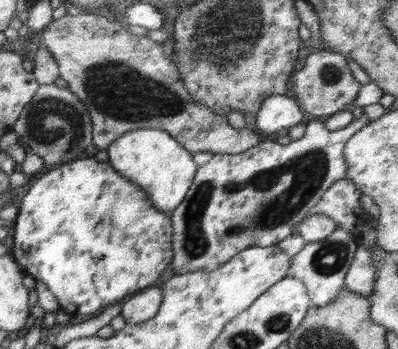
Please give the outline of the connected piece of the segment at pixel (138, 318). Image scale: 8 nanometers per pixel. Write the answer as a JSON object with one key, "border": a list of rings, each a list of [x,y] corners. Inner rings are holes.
{"border":[[[160,286],[148,287],[141,294],[135,294],[133,298],[123,303],[121,316],[126,324],[137,326],[153,318],[163,301],[163,292]]]}

